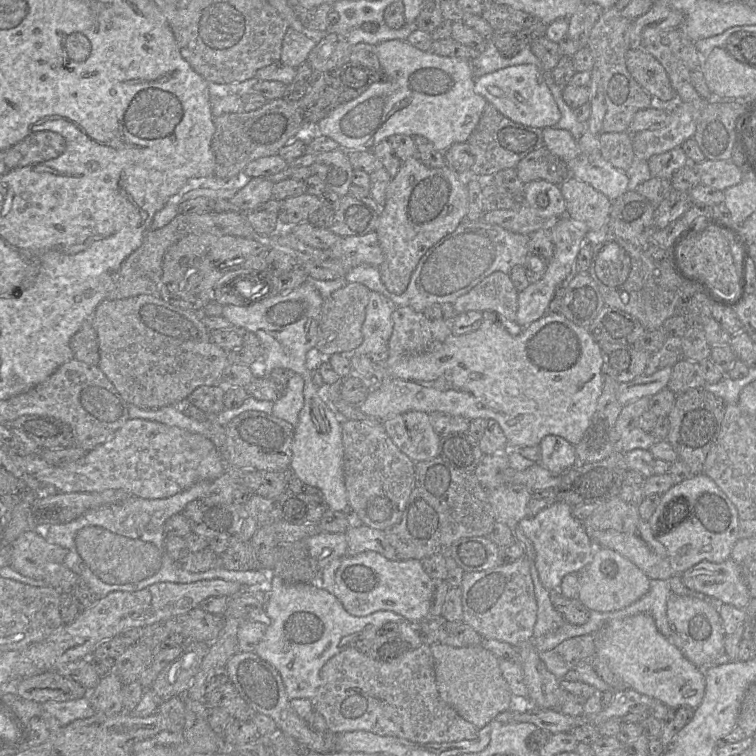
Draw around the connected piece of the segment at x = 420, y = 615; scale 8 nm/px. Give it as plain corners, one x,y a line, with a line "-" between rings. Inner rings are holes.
365,551
355,556
343,556
321,569
318,583
336,596
353,616
363,617
376,611
392,611
411,623
420,623
429,616
433,579
424,571
420,560
389,560
374,551

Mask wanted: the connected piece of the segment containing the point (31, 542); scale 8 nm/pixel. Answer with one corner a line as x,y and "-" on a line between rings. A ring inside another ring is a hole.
35,530
22,533
11,544
12,555
10,566
20,574
44,580
49,567
63,564
67,550
48,542

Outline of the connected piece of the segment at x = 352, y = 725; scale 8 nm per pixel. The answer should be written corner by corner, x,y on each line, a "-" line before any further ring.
424,643
390,662
375,660
354,646
340,651
322,667
320,684
312,703
314,710
324,717
327,731
335,734
367,731
427,744
473,740
477,738
479,730
440,697
430,645

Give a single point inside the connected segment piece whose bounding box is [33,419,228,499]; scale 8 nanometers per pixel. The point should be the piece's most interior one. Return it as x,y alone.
150,460

